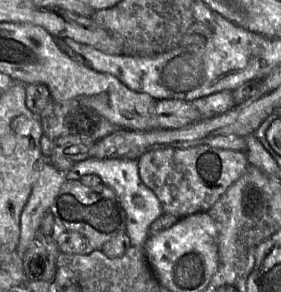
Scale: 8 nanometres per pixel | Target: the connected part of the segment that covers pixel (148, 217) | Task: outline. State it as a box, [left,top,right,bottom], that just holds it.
[67,158,164,249]

